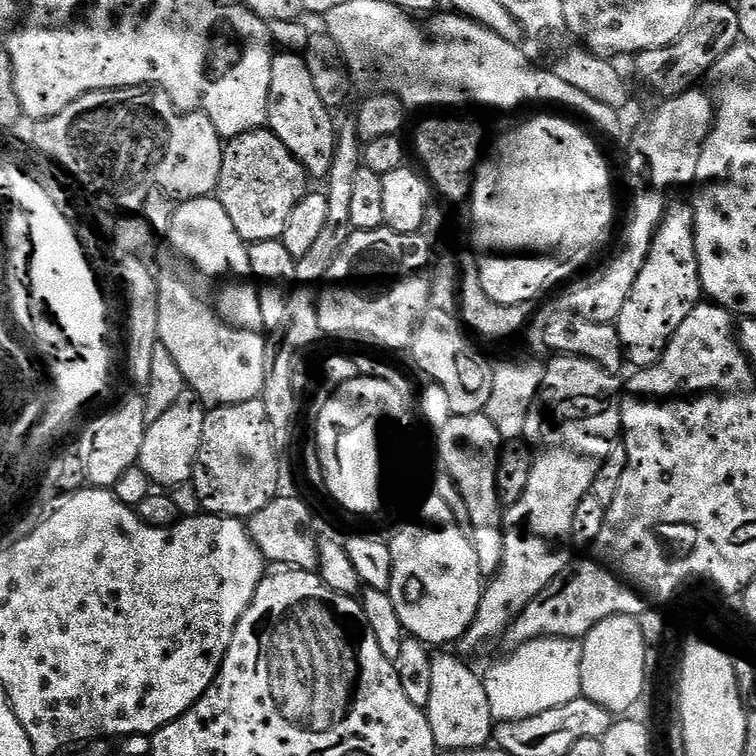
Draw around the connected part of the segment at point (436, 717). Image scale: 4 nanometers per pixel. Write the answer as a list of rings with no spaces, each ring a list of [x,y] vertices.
[[[456,656],[431,657],[429,670],[428,720],[434,742],[441,753],[456,752],[489,747],[492,740],[494,721],[490,702],[486,699],[484,681],[468,664]]]

